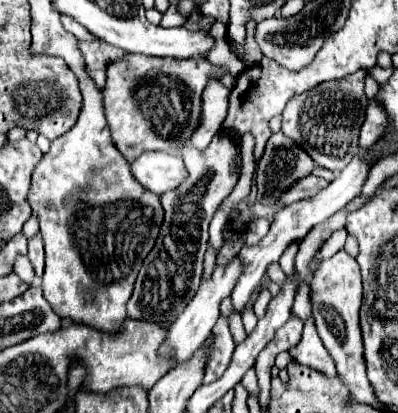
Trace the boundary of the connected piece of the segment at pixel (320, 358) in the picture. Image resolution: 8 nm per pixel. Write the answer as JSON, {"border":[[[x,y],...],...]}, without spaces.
{"border":[[[309,318],[305,328],[303,328],[303,338],[297,346],[293,346],[289,350],[291,358],[299,364],[305,364],[317,372],[321,372],[327,378],[336,376],[335,364],[333,360],[327,356],[327,350],[323,348],[323,342],[319,340],[317,332],[315,332],[315,320]]]}

